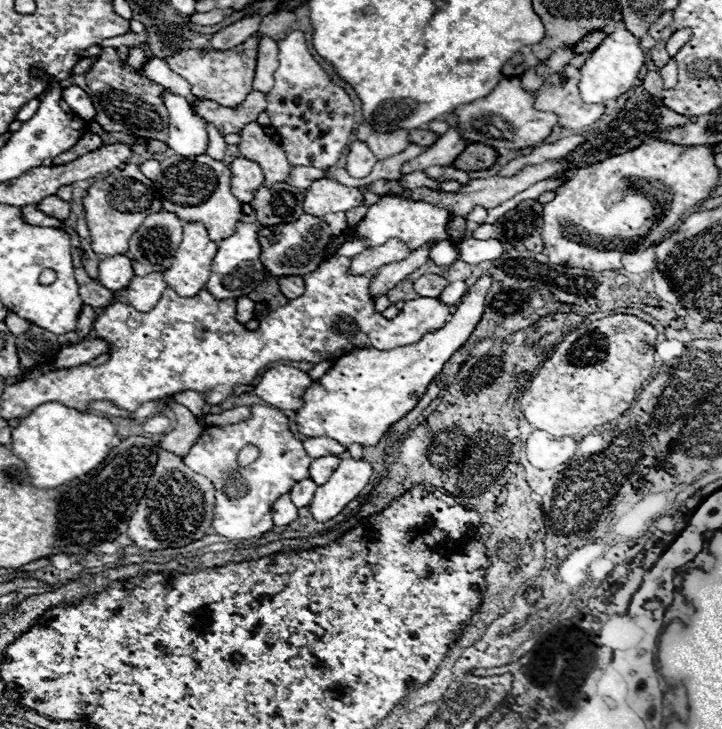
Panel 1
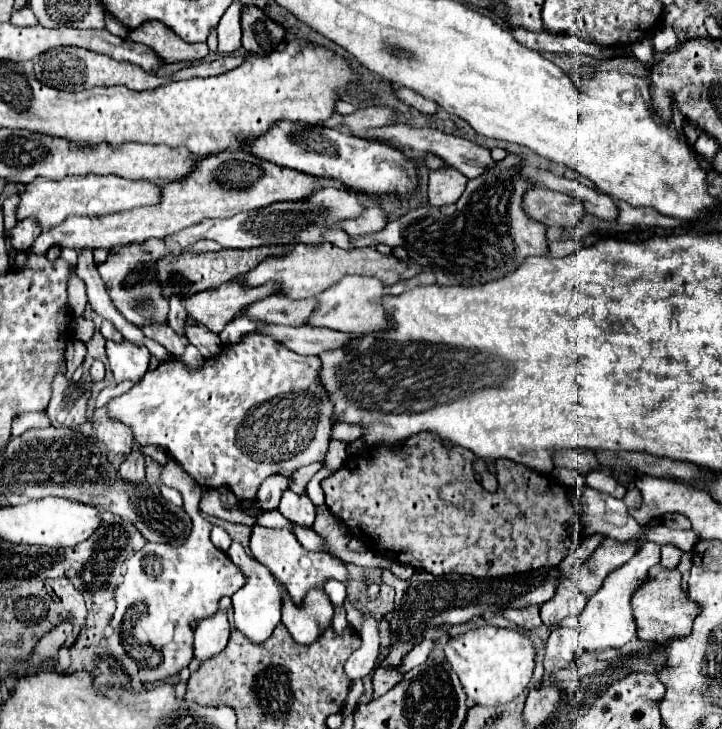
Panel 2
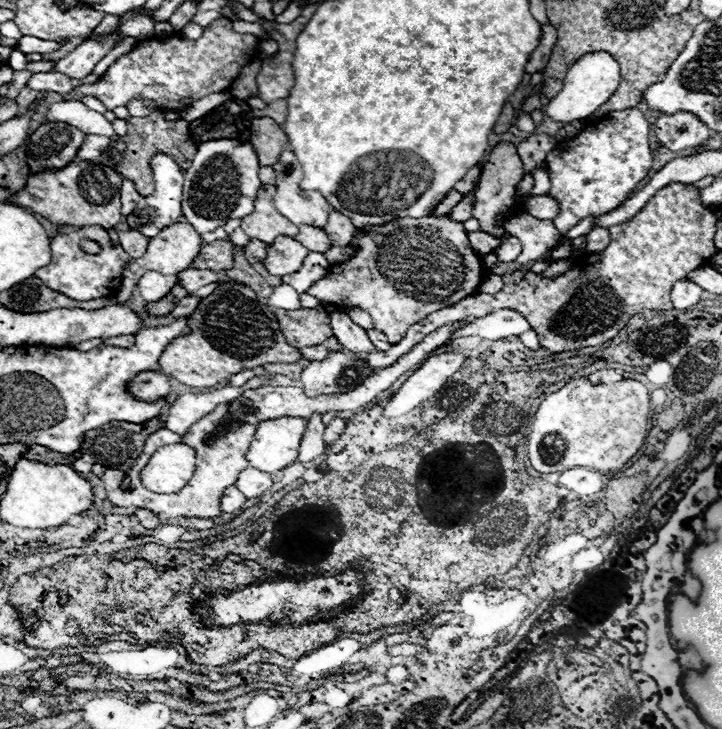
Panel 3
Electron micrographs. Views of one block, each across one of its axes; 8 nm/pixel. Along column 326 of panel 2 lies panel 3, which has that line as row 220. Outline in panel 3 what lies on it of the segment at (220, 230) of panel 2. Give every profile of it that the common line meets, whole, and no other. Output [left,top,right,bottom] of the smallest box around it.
[182,140,262,232]

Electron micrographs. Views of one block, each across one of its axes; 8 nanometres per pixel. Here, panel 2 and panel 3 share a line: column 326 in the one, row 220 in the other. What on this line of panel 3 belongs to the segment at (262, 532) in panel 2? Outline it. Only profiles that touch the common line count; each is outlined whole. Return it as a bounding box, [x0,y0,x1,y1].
[548,108,652,234]

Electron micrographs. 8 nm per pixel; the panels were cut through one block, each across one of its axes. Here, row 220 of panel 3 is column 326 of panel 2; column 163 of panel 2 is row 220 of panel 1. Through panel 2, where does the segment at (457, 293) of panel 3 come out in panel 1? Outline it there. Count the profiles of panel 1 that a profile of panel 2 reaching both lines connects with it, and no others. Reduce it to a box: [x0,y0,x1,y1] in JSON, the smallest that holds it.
[356,196,450,250]

